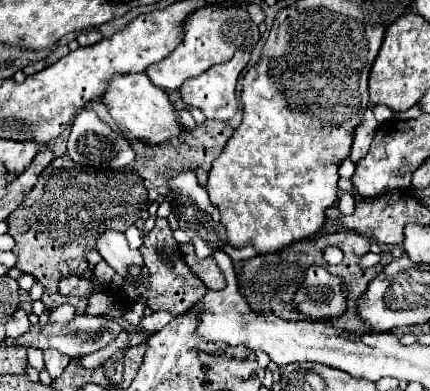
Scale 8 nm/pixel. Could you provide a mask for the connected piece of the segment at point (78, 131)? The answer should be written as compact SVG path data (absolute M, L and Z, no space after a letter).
M83 110L77 114L73 126L71 126L71 134L69 134L69 144L67 144L67 154L71 156L73 162L81 164L81 166L95 166L95 168L125 168L133 162L135 152L129 146L129 140L123 138L121 134L113 132L105 122L101 122L97 118L97 114L93 110Z

